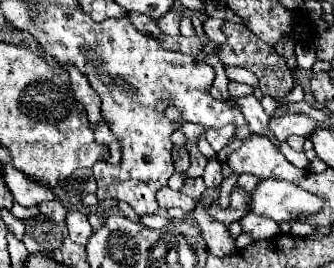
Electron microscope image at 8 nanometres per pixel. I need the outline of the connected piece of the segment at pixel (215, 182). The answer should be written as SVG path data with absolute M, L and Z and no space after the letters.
M208 160L208 166L204 168L204 174L202 174L204 182L208 188L218 188L222 184L222 168L220 168L220 162L218 160Z

